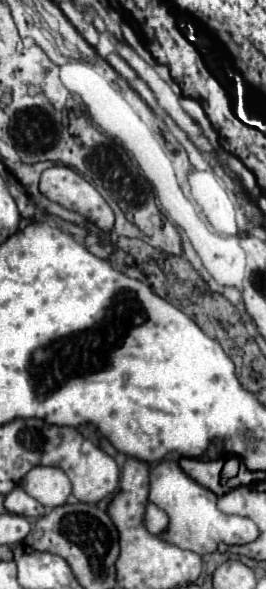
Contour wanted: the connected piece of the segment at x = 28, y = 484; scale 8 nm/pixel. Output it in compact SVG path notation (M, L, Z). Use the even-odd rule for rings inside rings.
M34 466L22 478L20 486L46 508L66 504L72 492L68 476L60 468L54 468L54 466Z

